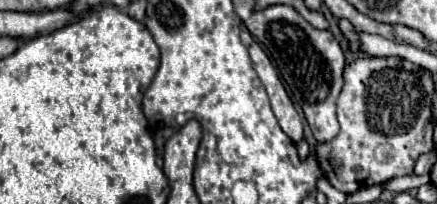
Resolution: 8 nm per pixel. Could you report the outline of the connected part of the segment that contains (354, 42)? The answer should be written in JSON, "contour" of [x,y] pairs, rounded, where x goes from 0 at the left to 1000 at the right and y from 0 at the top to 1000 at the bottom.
{"contour":[[[778,93],[778,103],[773,103],[773,132],[778,132],[778,162],[783,162],[783,181],[792,191],[801,250],[824,250],[824,172],[819,172],[819,152],[805,132],[805,113],[801,113],[796,93]]]}

